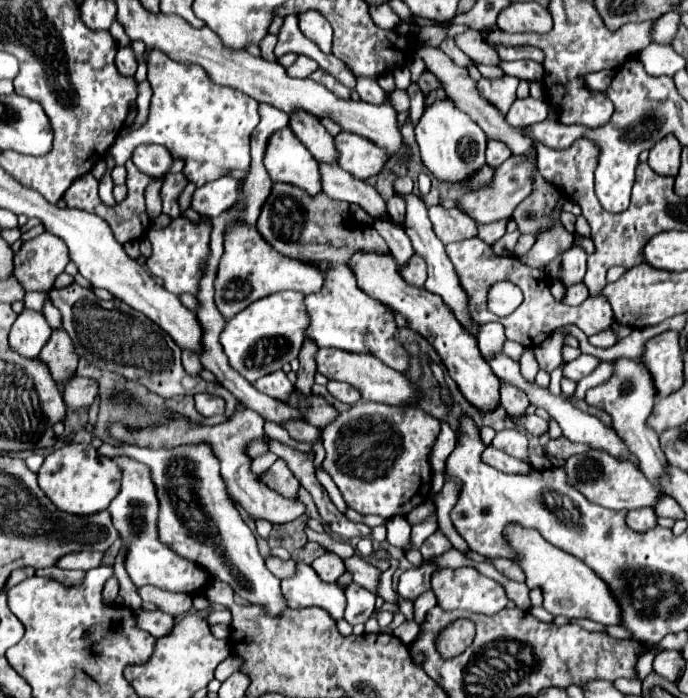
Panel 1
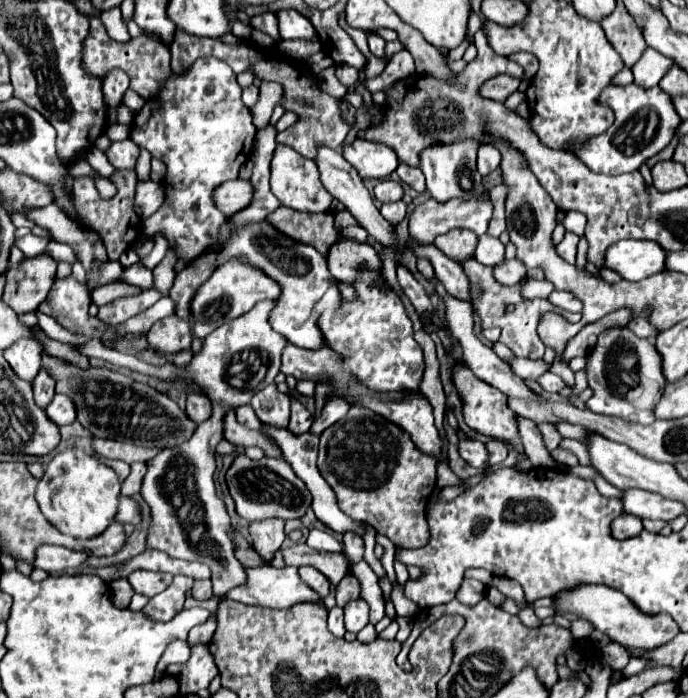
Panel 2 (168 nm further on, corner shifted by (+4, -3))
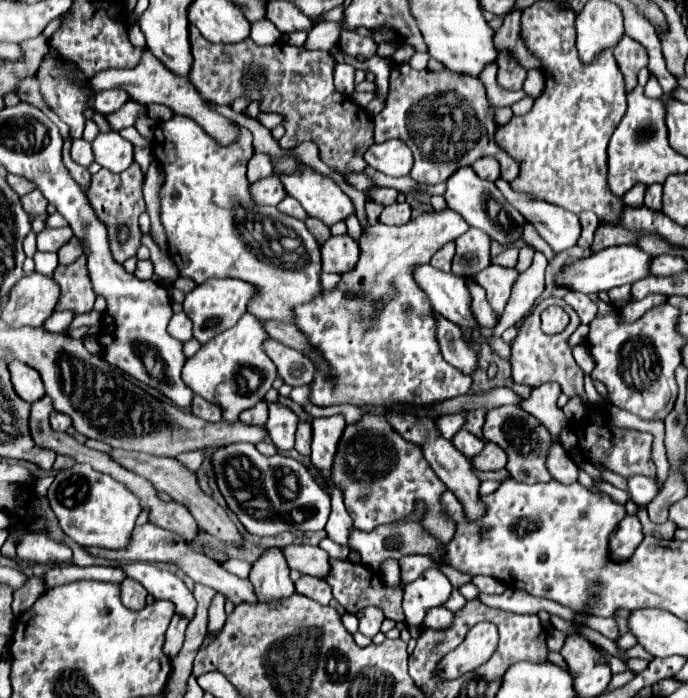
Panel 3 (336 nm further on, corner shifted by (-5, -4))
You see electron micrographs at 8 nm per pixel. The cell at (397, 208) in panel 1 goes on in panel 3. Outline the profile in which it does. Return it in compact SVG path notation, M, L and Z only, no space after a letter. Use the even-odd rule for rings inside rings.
M396 202L396 204L384 208L384 212L380 214L380 222L382 224L396 224L396 226L400 226L400 224L406 224L410 220L410 216L412 216L410 204L408 202L402 202L402 204Z

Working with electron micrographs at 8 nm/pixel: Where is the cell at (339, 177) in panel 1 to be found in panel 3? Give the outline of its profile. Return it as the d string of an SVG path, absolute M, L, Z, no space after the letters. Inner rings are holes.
M464 276L464 282L470 290L470 296L472 296L472 314L476 318L476 322L484 328L494 328L496 326L496 316L486 300L486 292L484 288L480 288L480 284L476 284L472 278Z

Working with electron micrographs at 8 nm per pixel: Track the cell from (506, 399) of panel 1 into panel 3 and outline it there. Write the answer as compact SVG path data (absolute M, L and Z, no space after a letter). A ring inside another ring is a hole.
M556 440L548 448L546 468L562 484L572 484L578 478L578 466L570 458L570 454L564 450L564 446L560 442L556 442Z

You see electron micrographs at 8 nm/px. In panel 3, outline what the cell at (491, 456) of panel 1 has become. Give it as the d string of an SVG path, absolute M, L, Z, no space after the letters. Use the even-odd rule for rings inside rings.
M460 430L460 432L452 438L452 442L454 442L454 446L456 446L464 456L468 456L468 458L474 458L474 456L480 454L482 448L484 448L484 442L482 442L480 438L476 438L474 434L466 432L466 430Z

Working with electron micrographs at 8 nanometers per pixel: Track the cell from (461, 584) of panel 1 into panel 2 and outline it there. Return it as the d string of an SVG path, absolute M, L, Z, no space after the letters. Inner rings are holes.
M463 579L459 591L457 591L457 599L463 601L465 605L473 605L477 601L481 601L485 597L487 589L483 583L475 581L475 579Z

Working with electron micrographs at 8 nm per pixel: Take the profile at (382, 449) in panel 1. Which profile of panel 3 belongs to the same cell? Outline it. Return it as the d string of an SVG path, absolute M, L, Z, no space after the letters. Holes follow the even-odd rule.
M364 414L356 424L348 424L338 442L332 464L332 482L344 494L344 504L360 530L372 530L380 524L404 520L414 512L416 502L424 502L426 514L422 526L440 544L448 544L454 536L452 520L444 520L440 512L440 494L446 490L444 482L432 472L422 456L420 446L404 440L384 416Z

